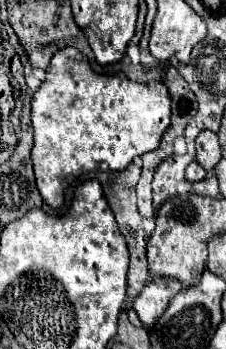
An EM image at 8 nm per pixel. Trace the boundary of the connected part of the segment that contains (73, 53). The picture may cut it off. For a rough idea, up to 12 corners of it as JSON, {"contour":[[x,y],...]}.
{"contour":[[54,54],[32,96],[36,186],[58,210],[170,124],[164,82]]}

